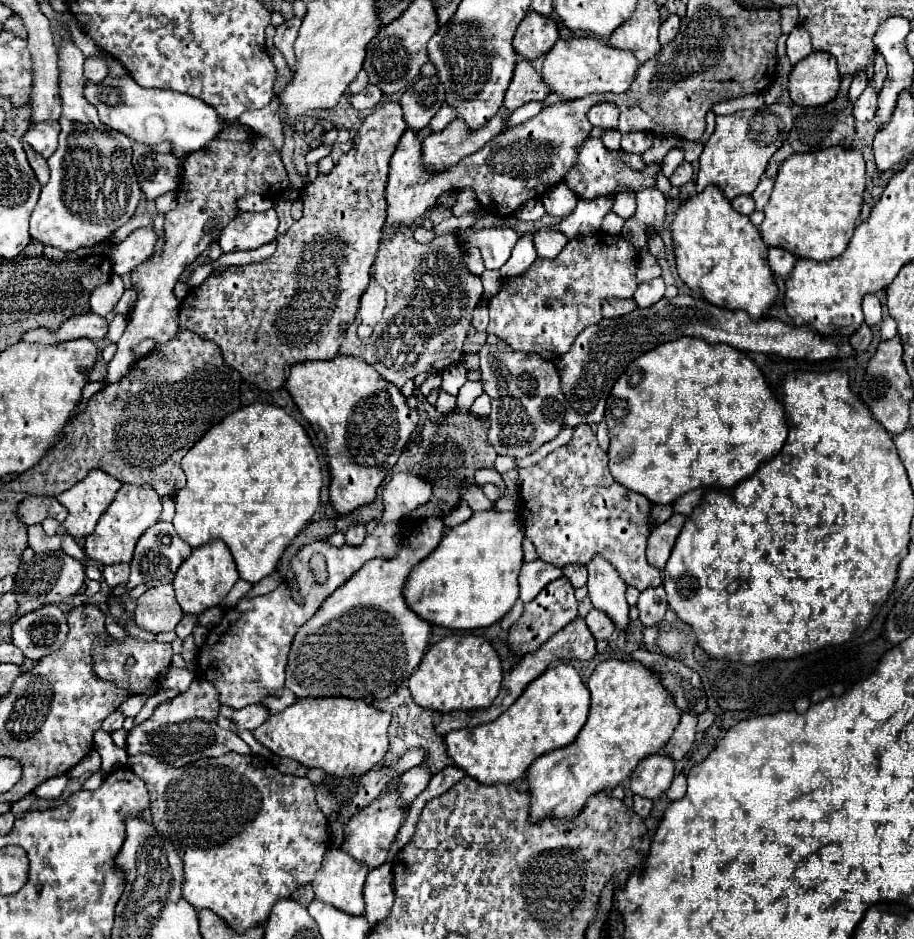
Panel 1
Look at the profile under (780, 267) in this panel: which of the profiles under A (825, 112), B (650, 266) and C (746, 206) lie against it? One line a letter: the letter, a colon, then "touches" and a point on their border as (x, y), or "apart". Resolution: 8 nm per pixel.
A: apart
B: apart
C: apart

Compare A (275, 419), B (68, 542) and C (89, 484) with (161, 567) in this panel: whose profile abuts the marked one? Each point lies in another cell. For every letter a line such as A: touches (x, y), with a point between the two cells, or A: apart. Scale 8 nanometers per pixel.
A: touches (181, 537)
B: apart
C: apart

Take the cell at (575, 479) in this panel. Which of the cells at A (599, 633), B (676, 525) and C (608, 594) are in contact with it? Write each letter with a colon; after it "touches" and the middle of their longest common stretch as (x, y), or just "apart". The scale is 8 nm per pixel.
A: apart
B: touches (646, 549)
C: touches (611, 565)

